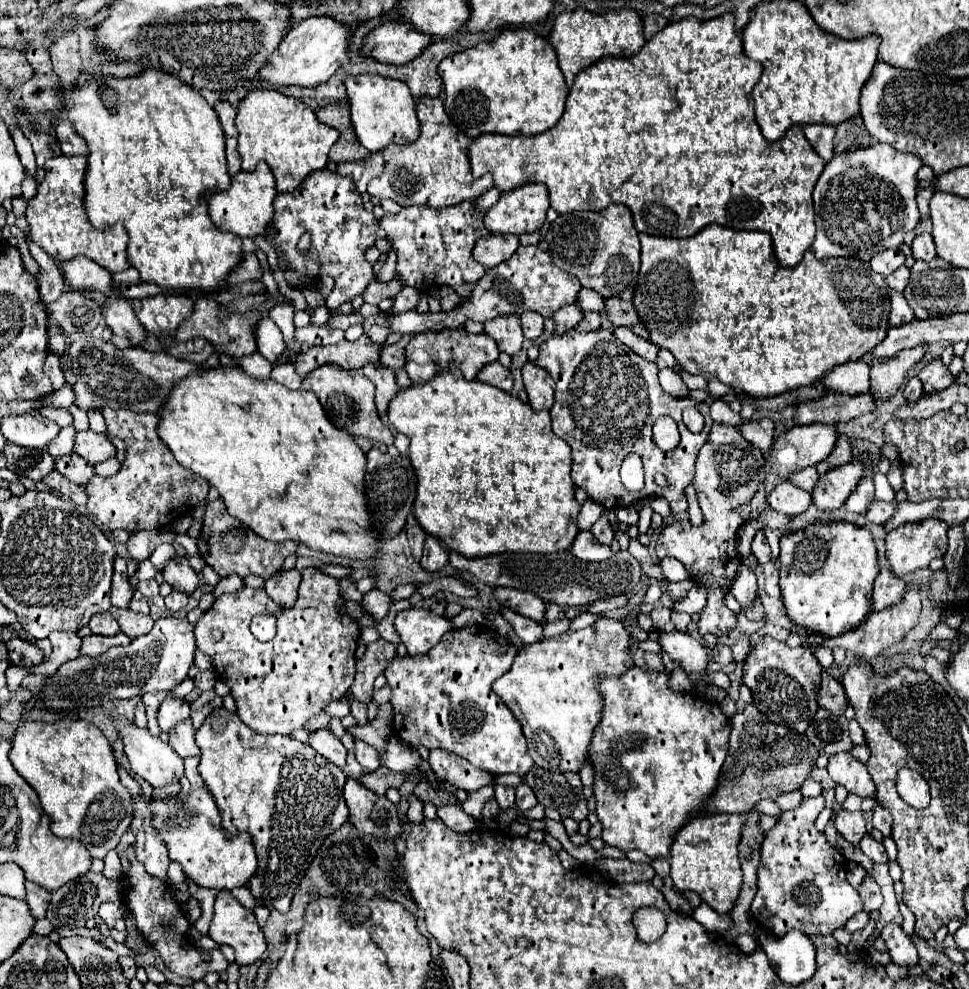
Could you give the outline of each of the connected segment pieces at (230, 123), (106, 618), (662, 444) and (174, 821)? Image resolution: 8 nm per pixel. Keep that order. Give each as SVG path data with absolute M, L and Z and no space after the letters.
M218 101L214 105L216 113L218 113L218 119L222 123L222 129L226 133L226 137L238 137L238 131L236 131L236 125L234 125L234 117L236 117L236 107L230 105L228 101Z
M98 613L98 615L94 615L90 619L88 627L96 635L118 635L120 633L120 625L118 625L118 621L110 613Z
M660 417L658 421L654 423L652 432L656 445L658 445L662 451L674 449L674 445L680 440L678 425L674 423L672 417Z
M190 789L182 805L164 803L162 799L152 799L150 805L154 809L154 827L160 829L162 841L168 845L170 859L178 861L184 873L200 887L232 891L234 887L242 887L250 881L256 869L254 847L232 847L224 829L216 827L214 821L208 819L208 789Z

